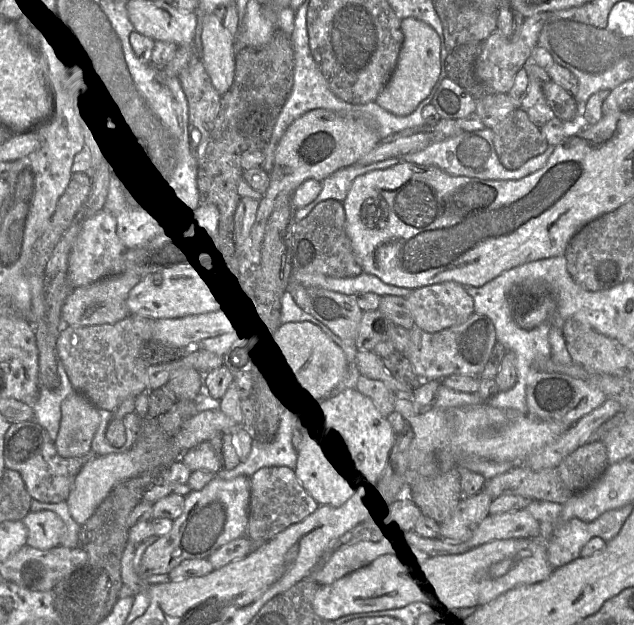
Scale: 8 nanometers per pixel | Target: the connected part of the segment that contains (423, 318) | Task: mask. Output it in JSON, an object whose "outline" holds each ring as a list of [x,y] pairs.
{"outline":[[[453,281],[416,288],[406,299],[415,326],[430,333],[462,324],[475,313],[473,298],[462,284]]]}

